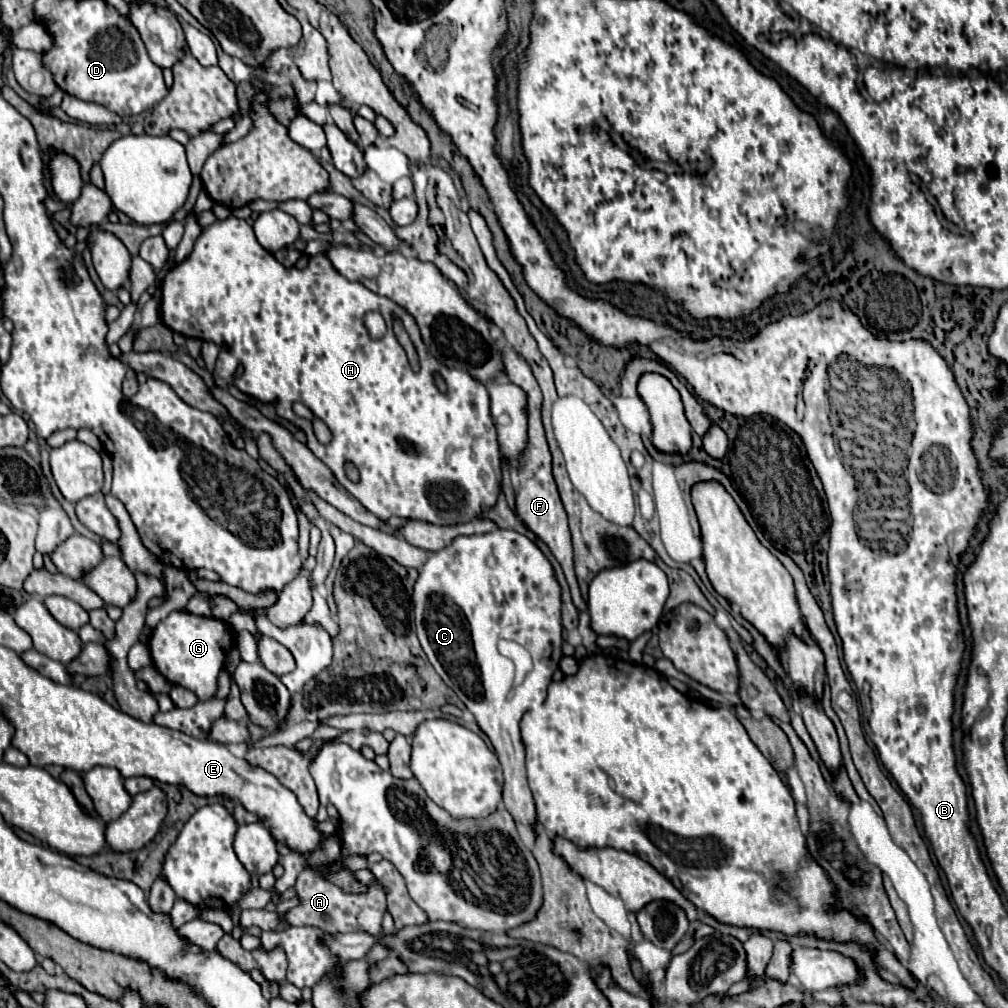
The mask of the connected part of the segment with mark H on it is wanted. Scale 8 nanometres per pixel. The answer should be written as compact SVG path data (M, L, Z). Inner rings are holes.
M228 217L224 221L216 221L210 227L206 227L202 231L202 235L198 237L198 241L194 245L194 255L190 253L182 263L178 263L176 267L172 267L166 273L166 277L162 281L160 311L162 311L160 317L162 317L164 325L170 327L172 331L176 331L176 333L180 333L184 337L194 337L194 339L202 339L202 341L214 341L220 347L220 353L218 353L218 359L216 359L216 367L212 371L212 377L214 377L216 385L222 387L222 389L226 389L228 385L234 385L244 395L254 397L254 399L258 399L262 403L274 405L278 417L288 419L290 423L294 423L296 427L300 427L306 433L306 447L332 471L334 479L352 497L356 497L370 513L374 513L378 519L400 517L400 519L412 519L412 521L426 521L426 523L432 523L432 525L458 525L458 523L468 523L468 521L480 517L484 511L488 511L488 509L492 509L496 505L498 495L502 493L502 455L500 455L500 447L498 447L498 433L496 433L496 427L494 427L494 421L492 421L492 415L490 415L490 395L488 395L486 385L478 383L478 379L474 379L472 375L466 375L466 371L458 371L454 367L446 367L438 359L434 359L434 355L430 355L426 343L422 343L422 335L418 331L416 319L404 307L398 307L398 303L394 303L394 301L390 301L386 297L374 295L370 289L362 287L362 283L358 283L358 281L348 281L346 277L342 277L330 265L330 261L324 255L310 257L310 263L308 263L306 269L284 267L280 261L276 261L276 257L270 251L266 251L256 241L252 227L244 219ZM370 311L378 311L384 317L384 321L386 321L386 335L380 337L380 339L372 339L368 335L368 329L364 327L364 317ZM394 317L402 322L409 338L412 339L412 343L416 345L418 359L420 359L420 369L418 371L412 371L412 367L408 363L408 357L406 357L406 351L402 349L402 345L396 339L393 331ZM238 365L242 365L242 375L240 377L236 377ZM436 371L448 383L448 391L446 393L440 393L436 389L436 385L434 385L434 373ZM296 401L304 403L312 411L314 417L318 417L320 421L324 421L328 425L328 429L332 433L330 443L320 443L318 437L314 435L312 421L296 417L292 413L292 403L296 403ZM348 463L352 463L358 469L358 473L360 473L358 483L348 479L348 475L344 471L344 467Z

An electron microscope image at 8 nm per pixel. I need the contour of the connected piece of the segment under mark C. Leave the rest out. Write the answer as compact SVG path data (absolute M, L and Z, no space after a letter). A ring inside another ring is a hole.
M496 529L496 531L490 531L490 533L484 533L481 535L468 535L468 537L458 537L450 543L450 547L444 547L442 551L432 551L428 553L428 559L426 563L422 565L420 573L418 573L418 579L414 583L414 593L412 593L412 603L414 603L414 623L416 623L416 633L418 633L418 641L430 661L430 665L436 669L436 673L442 677L442 681L460 697L460 701L468 707L468 711L476 717L476 723L480 725L480 729L490 737L494 749L496 749L496 755L500 759L500 765L504 769L504 803L506 803L506 809L512 813L512 817L516 821L522 821L526 825L532 825L534 819L536 819L536 807L534 807L534 799L532 799L532 791L528 787L528 779L526 779L526 747L522 743L522 737L520 737L520 721L522 717L526 715L526 711L532 711L534 707L540 707L544 701L546 701L546 691L548 691L548 683L552 683L552 675L554 671L558 669L558 663L562 659L562 591L560 591L560 585L556 581L556 575L554 575L554 569L548 561L548 557L540 551L540 547L530 541L526 535L520 535L516 531L510 529ZM500 639L512 639L516 643L520 643L522 647L528 649L528 653L532 655L532 661L534 661L534 669L528 673L526 677L526 691L524 691L524 701L516 701L516 711L514 711L514 705L512 701L508 699L508 691L510 691L510 683L512 683L512 663L500 655L498 651L498 641Z

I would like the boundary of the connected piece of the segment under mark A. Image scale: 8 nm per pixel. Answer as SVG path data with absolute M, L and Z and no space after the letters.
M348 857L346 867L352 867L362 883L368 885L368 893L364 895L346 895L342 893L336 885L330 881L322 879L310 869L304 869L294 883L294 893L298 897L298 905L284 911L284 913L272 913L268 909L244 909L240 915L240 923L244 927L258 925L260 929L276 929L280 925L314 925L324 931L336 931L336 933L348 933L348 931L368 931L368 933L378 933L382 915L386 913L386 895L382 891L382 885L376 881L376 877L370 873L366 867L366 857Z

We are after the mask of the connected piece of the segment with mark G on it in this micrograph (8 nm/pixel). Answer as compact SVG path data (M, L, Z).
M172 611L166 619L162 619L152 629L150 639L148 639L148 647L150 647L150 655L152 655L152 661L154 661L154 667L168 679L168 683L180 685L180 687L196 693L196 697L200 701L216 699L218 675L226 667L226 657L234 649L234 645L236 645L236 631L234 631L234 627L230 623L226 623L222 619L216 619L216 617L192 615L188 611Z

